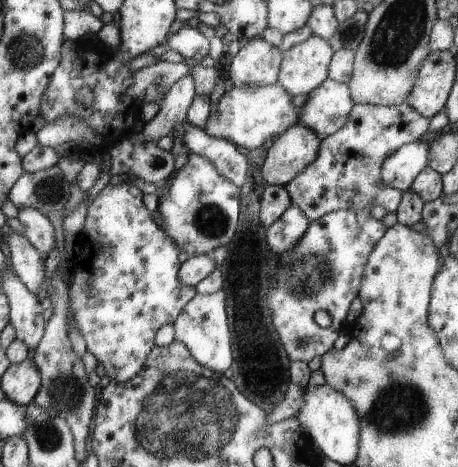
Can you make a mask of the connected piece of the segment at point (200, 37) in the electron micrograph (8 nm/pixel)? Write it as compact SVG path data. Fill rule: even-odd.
M184 24L178 32L170 34L167 48L177 52L180 59L198 63L202 58L208 58L210 41L198 28L192 28Z

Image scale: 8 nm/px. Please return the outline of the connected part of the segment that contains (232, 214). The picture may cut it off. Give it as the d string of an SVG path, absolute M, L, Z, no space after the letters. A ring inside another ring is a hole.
M190 153L184 166L170 176L168 182L161 183L157 193L162 230L180 246L180 250L189 255L208 255L234 238L240 220L240 190L222 176L206 156Z

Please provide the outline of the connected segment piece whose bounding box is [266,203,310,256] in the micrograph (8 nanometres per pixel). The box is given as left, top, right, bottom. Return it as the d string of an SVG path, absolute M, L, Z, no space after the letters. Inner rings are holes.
M292 203L292 206L268 227L268 244L274 250L276 256L280 256L280 252L290 252L298 240L306 234L310 226L310 219L306 218L304 212Z

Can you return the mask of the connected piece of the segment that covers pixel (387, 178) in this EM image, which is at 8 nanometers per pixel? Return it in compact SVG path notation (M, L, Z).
M430 137L402 145L384 160L380 178L388 188L406 191L420 170L427 166L430 156Z

